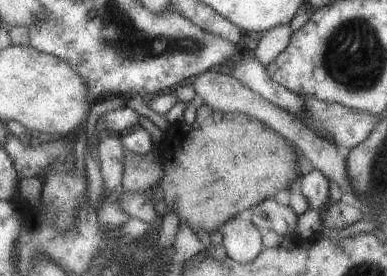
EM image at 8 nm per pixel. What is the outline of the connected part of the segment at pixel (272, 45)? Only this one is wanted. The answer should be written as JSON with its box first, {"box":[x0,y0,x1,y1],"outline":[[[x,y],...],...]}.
{"box":[252,24,293,67],"outline":[[[281,24],[262,32],[256,50],[252,52],[267,67],[289,45],[293,31],[289,24]]]}

